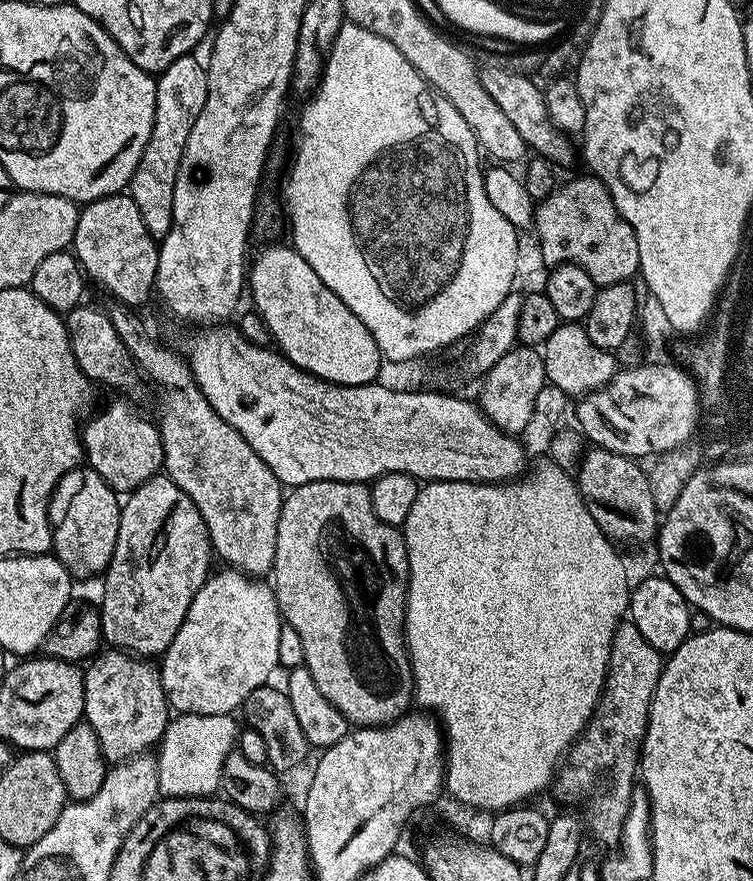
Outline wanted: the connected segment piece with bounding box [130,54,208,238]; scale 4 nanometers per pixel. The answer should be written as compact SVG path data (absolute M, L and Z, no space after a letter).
M189 54L178 58L159 73L156 80L154 126L146 142L146 150L132 175L131 198L138 206L138 214L142 214L142 222L146 222L146 230L150 230L150 234L157 238L165 236L172 225L174 182L178 178L178 166L186 150L186 138L190 138L190 130L194 130L198 114L202 114L202 106L206 106L208 73L205 65L201 61L199 64L194 57Z

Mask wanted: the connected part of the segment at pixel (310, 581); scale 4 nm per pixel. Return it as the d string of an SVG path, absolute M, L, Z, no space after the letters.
M315 480L309 484L298 484L292 492L283 497L278 518L278 542L276 557L272 563L271 575L276 576L274 591L276 607L280 609L283 623L294 626L298 638L302 638L304 651L304 667L310 670L314 682L318 682L318 690L326 694L326 698L346 717L349 725L385 724L391 725L409 711L408 703L414 700L414 685L412 683L412 664L408 661L408 650L404 638L404 609L408 602L408 551L404 545L404 533L395 524L382 522L378 514L374 514L372 493L369 485L355 480Z

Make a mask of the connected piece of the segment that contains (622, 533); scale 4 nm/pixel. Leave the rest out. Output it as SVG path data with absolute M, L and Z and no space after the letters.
M589 447L589 451L583 456L580 464L580 474L576 476L577 488L580 495L587 502L592 500L610 500L618 508L624 508L632 514L636 514L636 522L624 522L624 518L618 518L614 512L608 510L591 510L596 512L593 518L604 520L599 524L605 539L610 536L618 538L640 538L651 543L659 533L660 509L655 496L655 488L651 477L637 465L635 459L629 456L619 455L617 452L606 451L604 448Z

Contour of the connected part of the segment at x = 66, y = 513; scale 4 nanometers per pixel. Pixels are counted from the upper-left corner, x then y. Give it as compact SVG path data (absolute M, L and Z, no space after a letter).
M70 471L56 483L48 501L48 520L54 526L51 551L64 563L68 575L80 581L87 576L99 577L112 561L122 504L102 477L88 475L79 480L76 475Z

